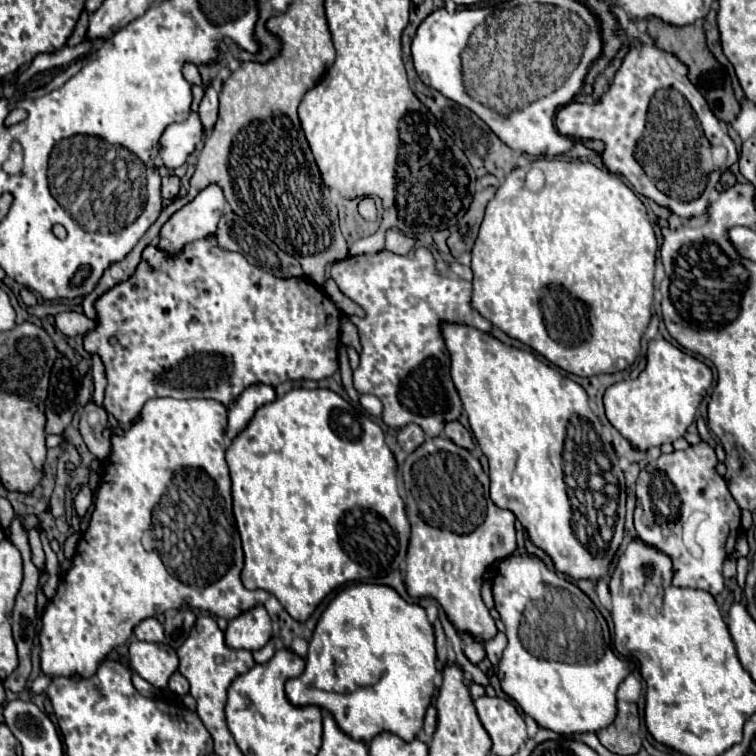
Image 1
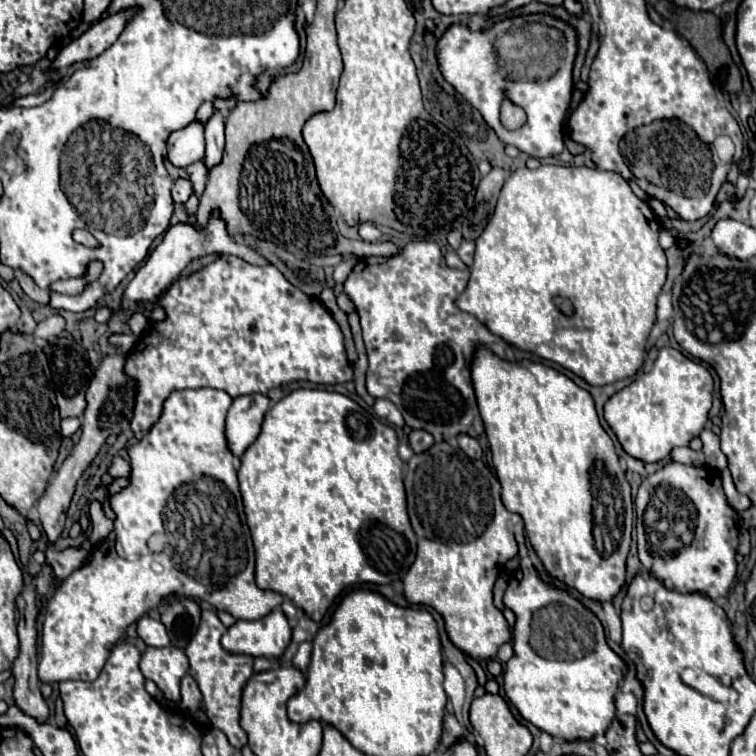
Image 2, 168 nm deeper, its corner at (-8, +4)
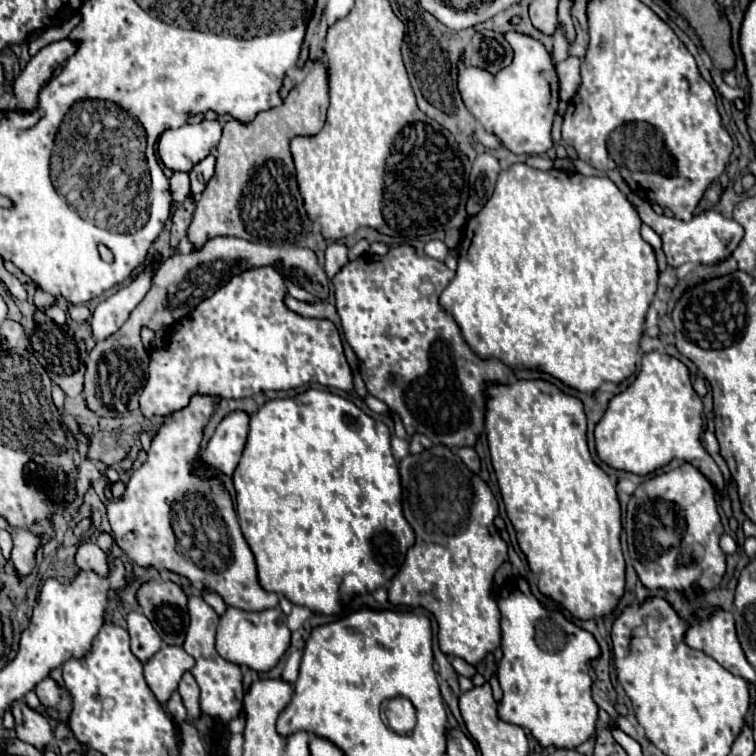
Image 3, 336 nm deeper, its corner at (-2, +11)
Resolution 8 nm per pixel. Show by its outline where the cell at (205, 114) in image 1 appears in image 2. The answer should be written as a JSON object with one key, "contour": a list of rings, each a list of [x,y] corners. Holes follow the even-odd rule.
{"contour":[[[219,109],[211,115],[211,119],[205,125],[205,141],[207,141],[207,153],[205,153],[205,165],[211,169],[221,161],[221,151],[225,145],[225,121]]]}

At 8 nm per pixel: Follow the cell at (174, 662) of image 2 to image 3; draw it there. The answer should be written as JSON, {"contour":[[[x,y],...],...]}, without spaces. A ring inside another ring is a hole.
{"contour":[[[163,646],[143,670],[149,690],[159,702],[167,702],[177,690],[181,676],[195,666],[193,656],[189,656],[179,646]]]}

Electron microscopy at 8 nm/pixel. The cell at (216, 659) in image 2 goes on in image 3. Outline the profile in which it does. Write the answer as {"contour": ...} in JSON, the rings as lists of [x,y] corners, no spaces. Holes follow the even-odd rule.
{"contour":[[[191,596],[187,602],[189,608],[189,630],[187,630],[187,638],[185,638],[185,652],[191,654],[195,658],[195,666],[191,668],[191,674],[195,676],[199,688],[201,688],[201,710],[217,720],[229,722],[231,718],[235,718],[239,714],[239,710],[243,708],[243,686],[241,686],[241,670],[239,666],[223,660],[217,652],[215,652],[215,618],[219,618],[215,614],[215,610],[203,602],[203,598],[199,596]]]}

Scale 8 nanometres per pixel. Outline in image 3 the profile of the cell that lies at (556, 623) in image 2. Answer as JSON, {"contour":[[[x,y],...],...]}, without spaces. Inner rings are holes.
{"contour":[[[513,590],[509,594],[499,596],[501,610],[501,650],[503,660],[498,664],[497,678],[503,690],[503,698],[499,702],[499,718],[509,724],[523,726],[531,732],[531,736],[539,742],[541,748],[577,748],[587,742],[595,732],[597,722],[597,704],[591,698],[593,674],[589,668],[589,660],[599,656],[599,644],[587,632],[577,628],[571,620],[567,620],[559,610],[547,610],[531,592]]]}

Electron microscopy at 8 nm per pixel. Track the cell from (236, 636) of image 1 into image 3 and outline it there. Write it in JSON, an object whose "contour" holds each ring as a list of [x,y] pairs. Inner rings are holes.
{"contour":[[[229,606],[217,626],[217,652],[227,662],[247,666],[255,672],[271,670],[289,648],[291,632],[287,628],[287,616],[281,608],[269,608],[261,612],[245,612]]]}

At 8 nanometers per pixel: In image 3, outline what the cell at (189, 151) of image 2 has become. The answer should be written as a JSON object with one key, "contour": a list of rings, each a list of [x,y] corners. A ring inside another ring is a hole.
{"contour":[[[203,120],[199,124],[183,124],[165,130],[159,136],[159,158],[169,170],[189,172],[195,164],[207,158],[221,140],[221,124]]]}

